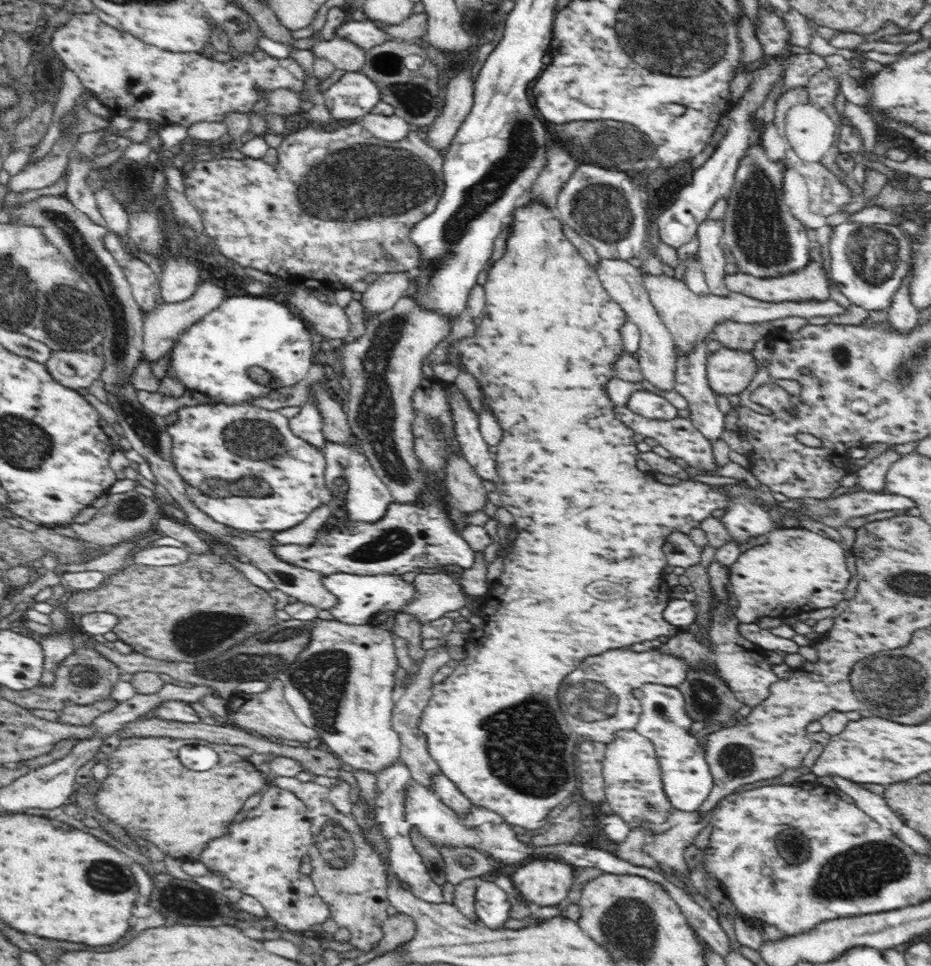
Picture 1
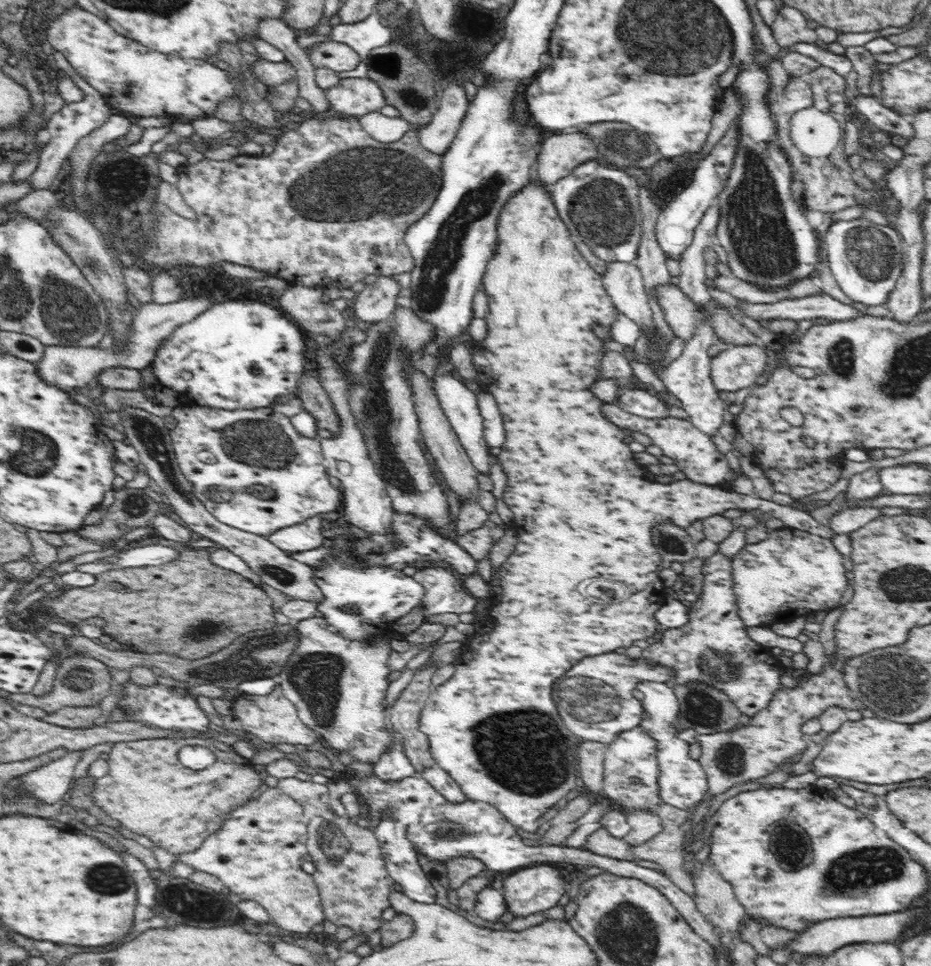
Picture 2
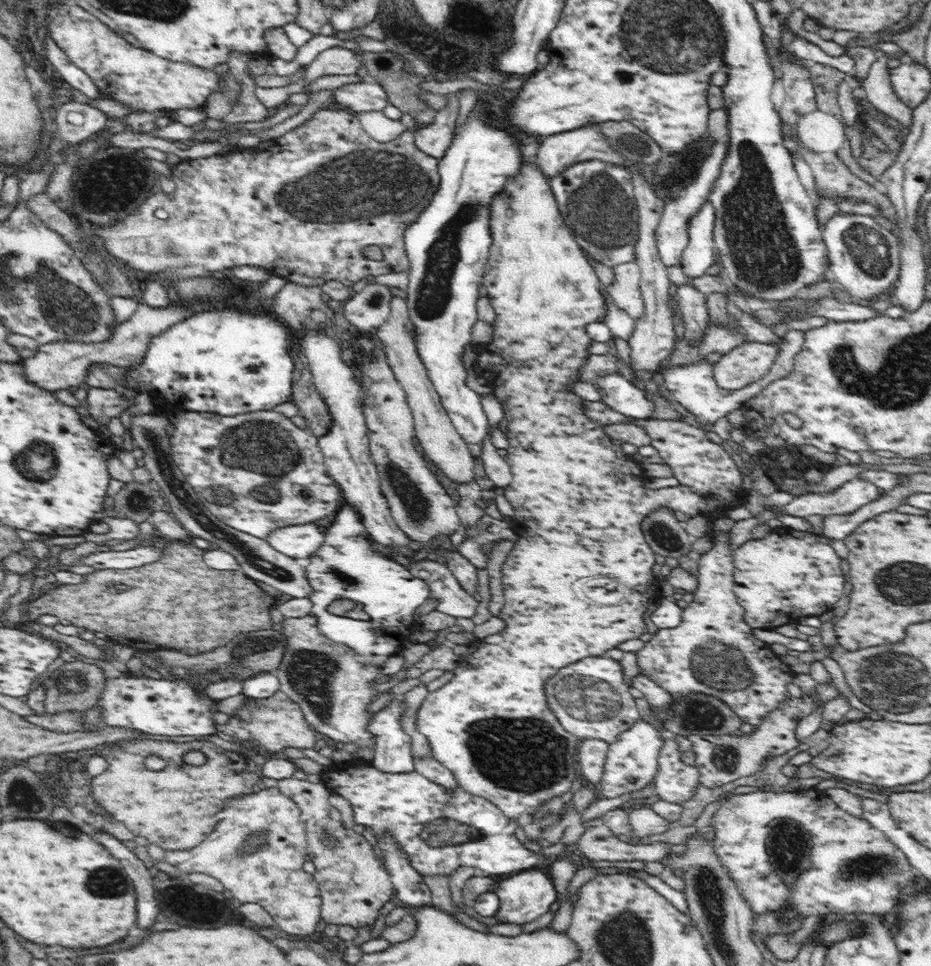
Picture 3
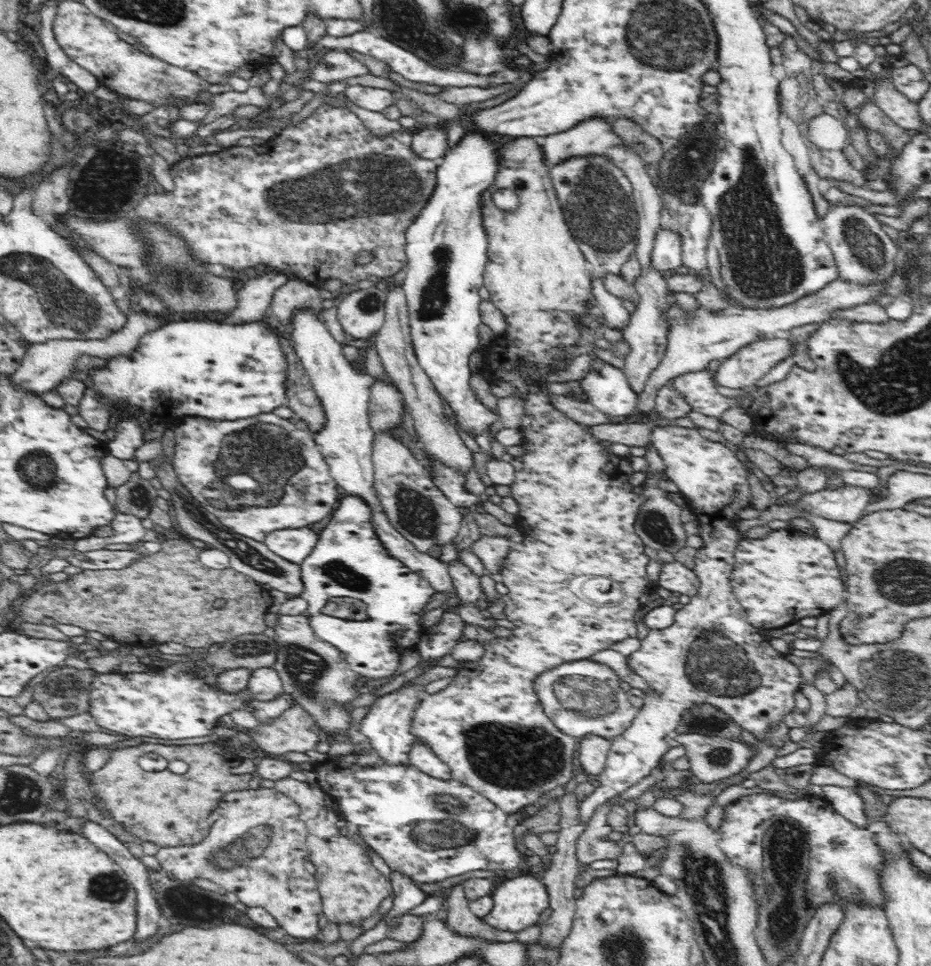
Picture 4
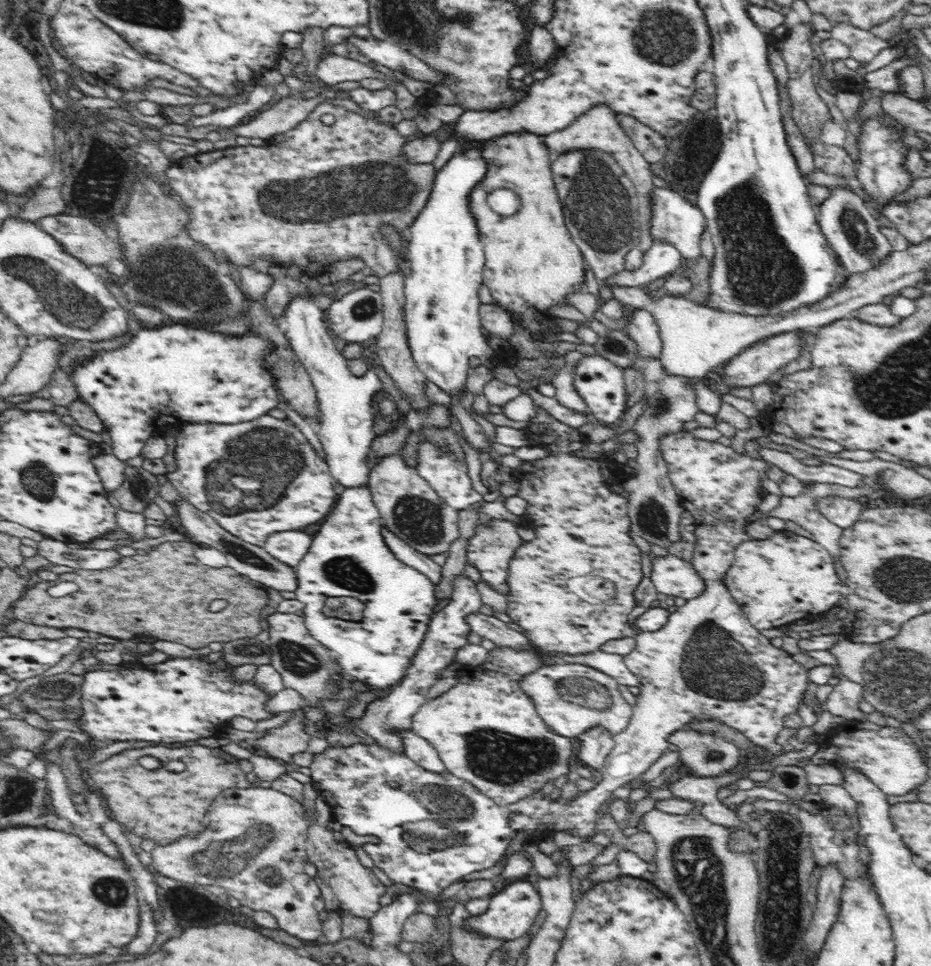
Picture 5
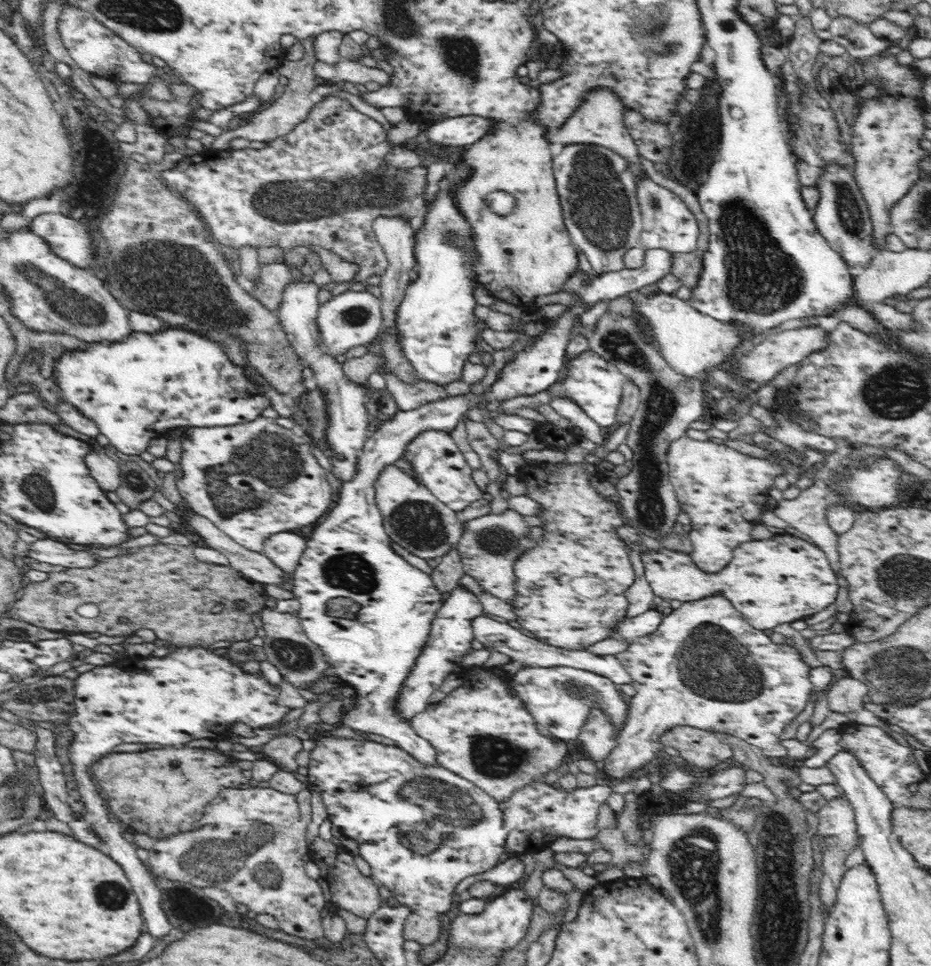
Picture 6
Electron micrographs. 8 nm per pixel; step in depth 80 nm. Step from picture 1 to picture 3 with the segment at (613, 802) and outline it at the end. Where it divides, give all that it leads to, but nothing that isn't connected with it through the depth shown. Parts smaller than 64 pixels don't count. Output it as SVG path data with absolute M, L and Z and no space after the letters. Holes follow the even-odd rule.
M638 719L636 724L621 732L616 742L609 743L603 775L600 780L602 798L616 798L619 795L629 795L638 792L653 782L659 768L658 758L663 747L661 730L651 723Z

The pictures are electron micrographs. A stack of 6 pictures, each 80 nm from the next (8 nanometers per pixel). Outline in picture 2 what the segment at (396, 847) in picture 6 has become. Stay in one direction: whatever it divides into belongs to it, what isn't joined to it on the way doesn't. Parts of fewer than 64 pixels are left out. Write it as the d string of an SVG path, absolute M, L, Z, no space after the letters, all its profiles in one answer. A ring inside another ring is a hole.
M416 774L402 780L380 780L376 775L364 779L355 776L346 778L367 801L371 810L374 824L381 822L382 817L392 817L395 824L406 826L406 838L414 847L418 858L420 855L428 857L430 861L444 863L455 856L474 857L486 865L487 870L502 872L505 875L509 870L526 868L542 863L557 864L567 862L576 866L596 866L606 873L626 878L637 878L646 884L662 891L666 899L676 907L676 910L685 918L685 921L713 947L720 944L720 931L698 911L695 901L689 894L676 886L668 875L656 870L638 865L637 861L620 860L612 857L598 855L590 849L574 848L562 845L527 846L516 833L517 827L505 819L505 816L491 804L477 800L462 800L460 804L452 804L446 800L423 776Z

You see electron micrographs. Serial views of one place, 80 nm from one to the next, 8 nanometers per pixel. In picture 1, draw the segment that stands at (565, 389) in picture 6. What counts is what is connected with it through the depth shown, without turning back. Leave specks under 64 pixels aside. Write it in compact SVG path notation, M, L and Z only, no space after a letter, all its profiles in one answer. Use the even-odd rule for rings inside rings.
M635 391L627 402L628 409L649 420L673 420L678 417L678 409L666 398L651 391Z

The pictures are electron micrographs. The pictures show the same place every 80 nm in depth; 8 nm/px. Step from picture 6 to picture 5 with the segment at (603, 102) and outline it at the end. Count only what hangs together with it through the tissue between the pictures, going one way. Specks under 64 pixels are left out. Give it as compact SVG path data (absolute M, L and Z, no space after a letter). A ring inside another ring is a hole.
M592 106L588 112L584 112L584 116L580 116L580 120L576 120L562 132L554 132L554 134L546 136L544 140L546 140L546 146L550 146L548 150L554 154L564 155L564 152L568 153L570 150L594 149L614 156L614 161L618 163L634 185L638 200L638 215L640 215L638 247L642 252L646 252L654 242L652 233L650 233L650 220L652 220L653 214L653 198L651 197L654 192L654 184L652 176L650 176L650 163L634 147L631 138L624 133L624 129L618 122L618 116L617 112L607 106Z

